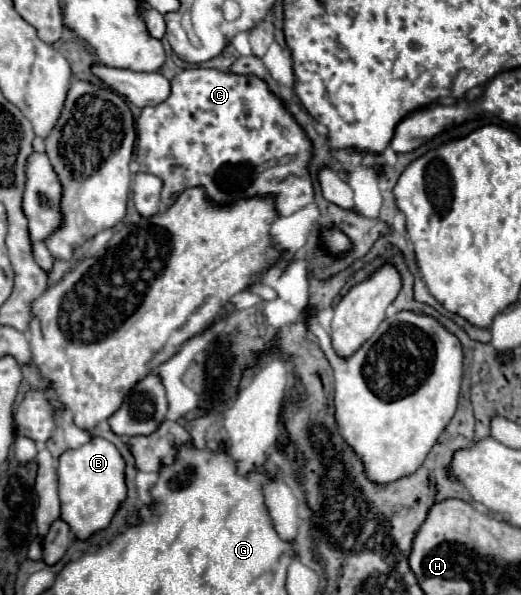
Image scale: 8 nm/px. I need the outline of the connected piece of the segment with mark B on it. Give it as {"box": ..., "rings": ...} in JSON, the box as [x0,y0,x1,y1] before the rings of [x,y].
{"box":[57,437,127,539],"rings":[[[91,437],[81,447],[67,449],[59,457],[57,475],[59,475],[61,519],[69,523],[77,539],[87,539],[91,533],[105,529],[127,495],[125,461],[119,455],[117,447],[103,437]]]}

